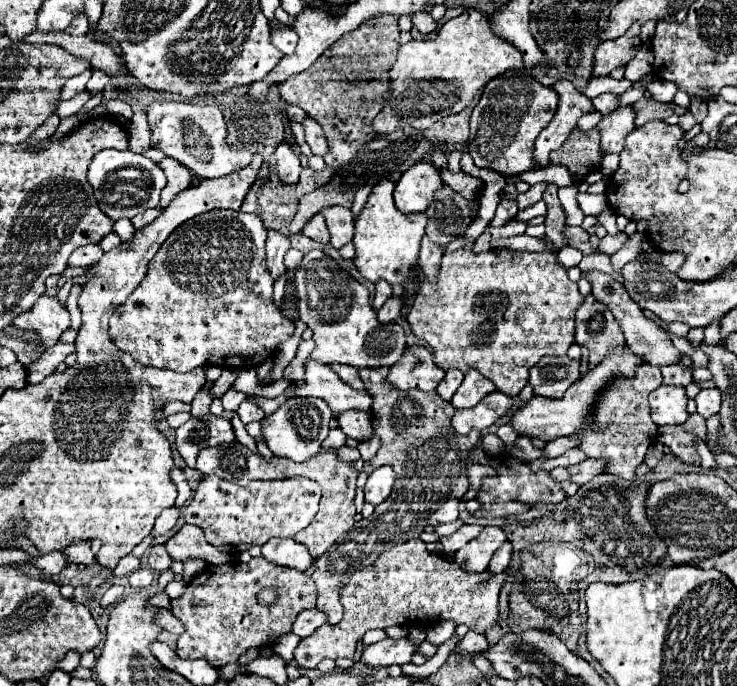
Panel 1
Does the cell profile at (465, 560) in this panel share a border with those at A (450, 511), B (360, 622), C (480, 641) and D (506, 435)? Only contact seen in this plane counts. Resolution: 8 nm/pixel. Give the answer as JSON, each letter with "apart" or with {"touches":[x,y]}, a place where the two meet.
{"A":"apart","B":{"touches":[468,570]},"C":"apart","D":"apart"}

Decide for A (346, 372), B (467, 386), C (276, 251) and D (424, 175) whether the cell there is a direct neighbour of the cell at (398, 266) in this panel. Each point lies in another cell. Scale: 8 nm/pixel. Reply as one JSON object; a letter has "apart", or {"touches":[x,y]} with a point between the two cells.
{"A":"apart","B":"apart","C":"apart","D":{"touches":[397,207]}}

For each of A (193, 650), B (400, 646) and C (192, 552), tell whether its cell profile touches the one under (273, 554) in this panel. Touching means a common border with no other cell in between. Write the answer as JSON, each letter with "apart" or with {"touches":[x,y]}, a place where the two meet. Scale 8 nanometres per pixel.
{"A":{"touches":[281,564]},"B":"apart","C":"apart"}

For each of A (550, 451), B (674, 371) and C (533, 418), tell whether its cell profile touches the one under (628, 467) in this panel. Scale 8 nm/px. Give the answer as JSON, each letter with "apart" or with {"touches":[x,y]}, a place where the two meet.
{"A":{"touches":[575,440]},"B":{"touches":[661,375]},"C":{"touches":[597,395]}}

